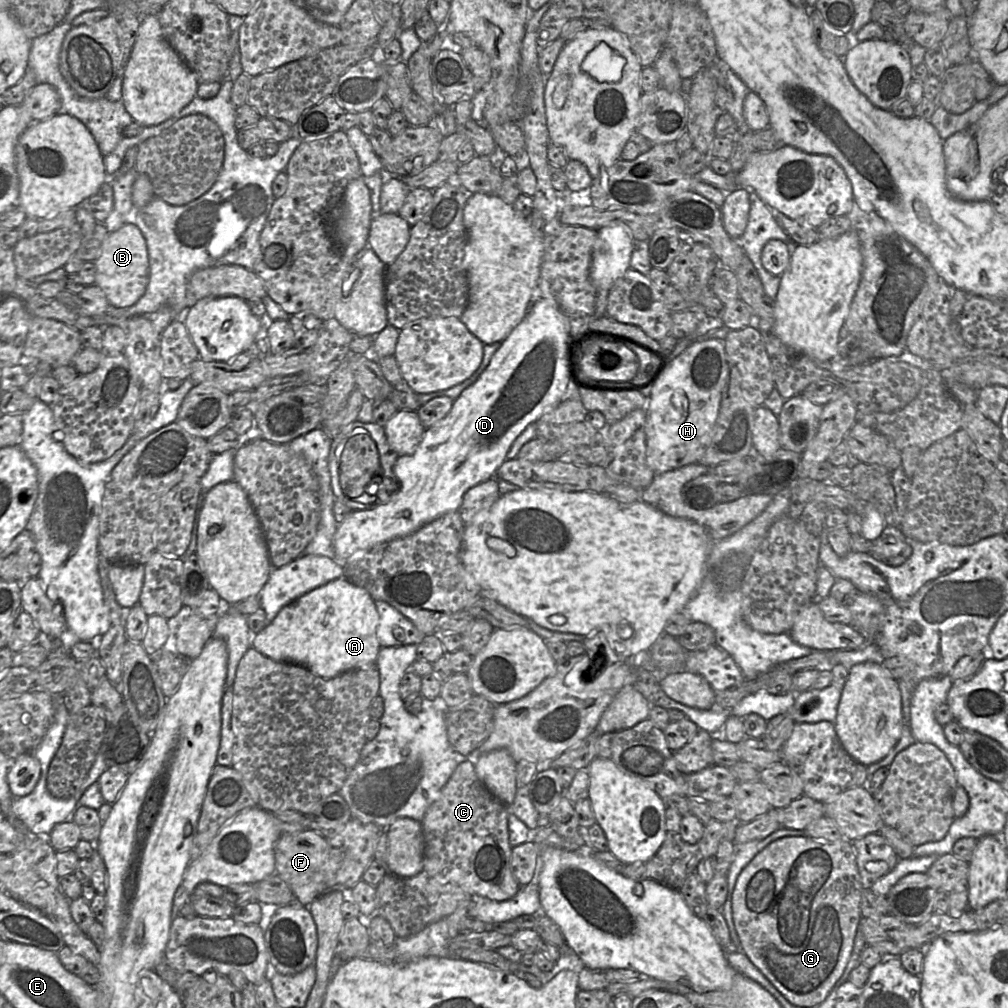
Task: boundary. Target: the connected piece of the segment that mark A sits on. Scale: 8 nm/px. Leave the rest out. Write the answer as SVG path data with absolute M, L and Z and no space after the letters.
M341 577L315 588L284 606L271 623L253 635L252 647L275 661L295 663L322 678L334 678L376 662L381 649L377 638L378 625L379 614L371 594Z

